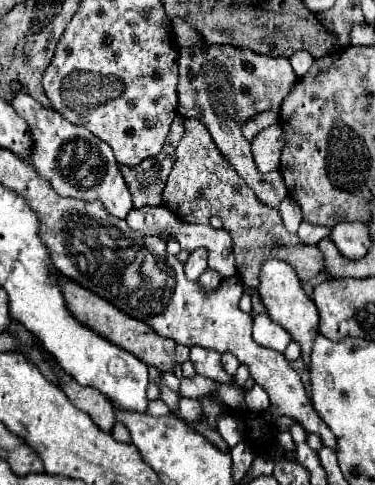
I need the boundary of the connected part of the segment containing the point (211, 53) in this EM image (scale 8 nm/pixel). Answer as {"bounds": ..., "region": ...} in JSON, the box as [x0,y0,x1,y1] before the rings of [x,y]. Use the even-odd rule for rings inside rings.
{"bounds":[179,44,297,208],"region":[[[205,44],[179,50],[179,108],[183,118],[197,118],[213,136],[219,152],[235,168],[235,172],[249,184],[261,204],[279,208],[289,194],[279,170],[261,174],[251,156],[251,144],[241,134],[241,124],[259,112],[279,112],[283,96],[293,88],[297,76],[287,58],[271,58],[257,52],[233,48],[229,44]]]}

